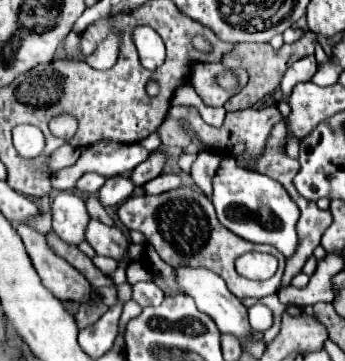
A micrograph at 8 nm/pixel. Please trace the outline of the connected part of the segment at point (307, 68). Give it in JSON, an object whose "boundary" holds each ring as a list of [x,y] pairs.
{"boundary":[[[314,55],[296,61],[296,63],[284,73],[284,77],[282,77],[282,85],[280,85],[282,95],[288,99],[290,93],[292,93],[292,89],[294,89],[294,85],[300,83],[300,81],[310,81],[312,75],[316,73],[316,69],[318,69],[318,63],[316,63]]]}

